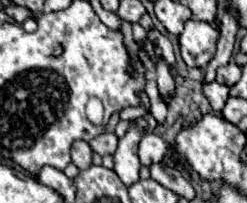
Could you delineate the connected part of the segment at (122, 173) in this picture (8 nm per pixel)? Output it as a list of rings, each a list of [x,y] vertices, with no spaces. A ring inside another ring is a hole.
[[[132,127],[118,143],[118,149],[114,153],[114,171],[118,173],[118,177],[122,179],[122,183],[134,185],[138,181],[138,173],[140,173],[140,159],[136,155],[138,149],[138,141],[142,137],[142,127]]]

